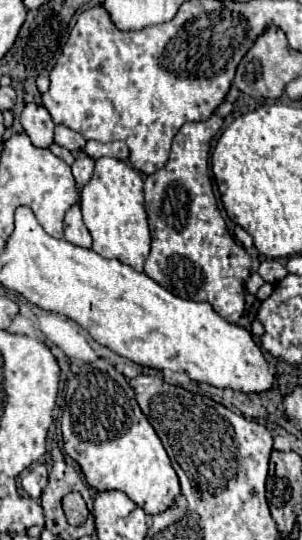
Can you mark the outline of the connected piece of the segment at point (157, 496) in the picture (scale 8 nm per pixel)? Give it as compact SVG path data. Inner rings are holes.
M95 359L91 363L83 363L79 373L67 381L65 393L67 409L61 417L61 431L65 441L65 453L79 463L87 485L95 491L123 491L133 503L137 503L147 515L157 515L169 509L179 495L179 477L167 457L167 451L157 437L151 423L145 419L135 401L135 391L129 387L129 381L123 373L115 371L115 367L105 359Z

